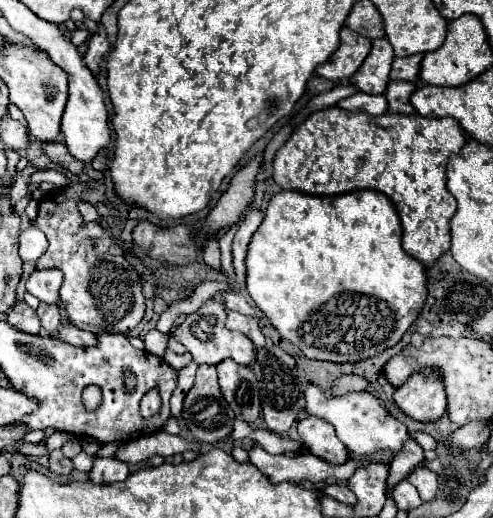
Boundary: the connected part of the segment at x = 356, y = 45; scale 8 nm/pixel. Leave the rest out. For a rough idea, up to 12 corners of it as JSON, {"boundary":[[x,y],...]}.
{"boundary":[[342,26],[338,50],[316,72],[336,82],[360,68],[370,40]]}

